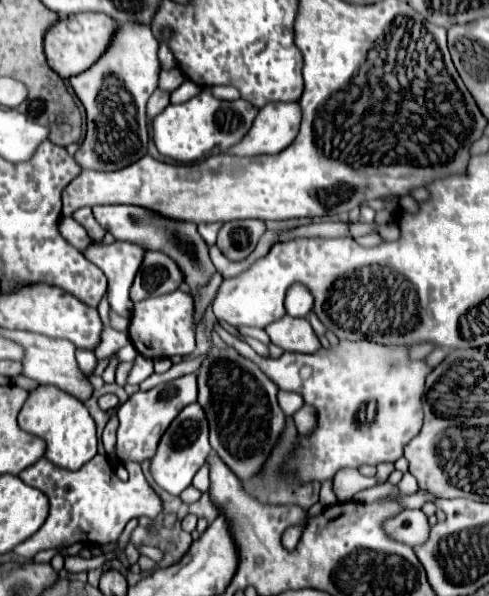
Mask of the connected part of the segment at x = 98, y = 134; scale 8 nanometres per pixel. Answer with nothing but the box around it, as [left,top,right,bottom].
[69,24,161,170]

